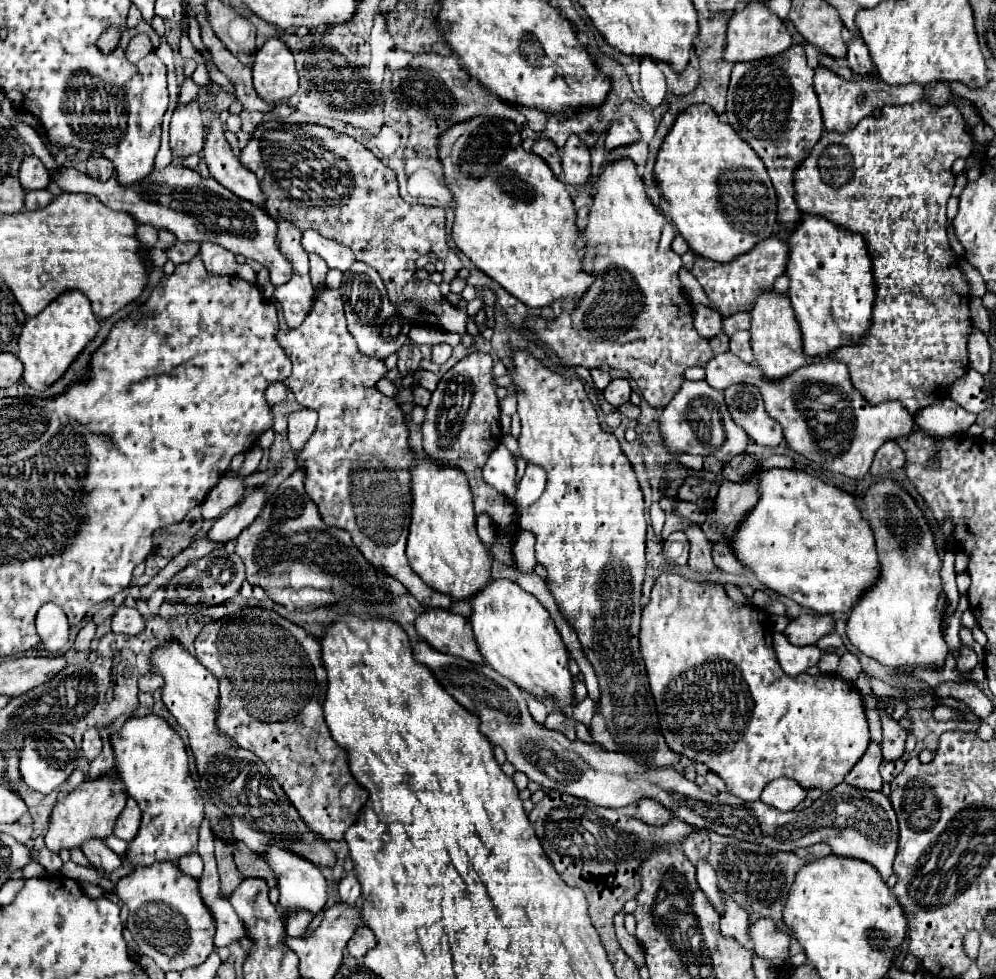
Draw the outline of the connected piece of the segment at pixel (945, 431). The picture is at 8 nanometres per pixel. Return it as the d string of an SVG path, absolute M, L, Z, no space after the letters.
M949 396L919 410L919 414L915 416L917 426L929 432L931 436L949 436L955 432L967 432L967 428L975 424L975 420L977 414L967 412Z

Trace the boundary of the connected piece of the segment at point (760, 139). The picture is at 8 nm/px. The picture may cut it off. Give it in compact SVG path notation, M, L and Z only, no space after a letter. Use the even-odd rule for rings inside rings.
M791 46L769 58L735 64L727 92L725 120L763 160L777 192L777 234L783 236L783 230L793 230L801 218L801 210L795 206L793 170L811 154L823 134L819 102L813 90L813 70L807 66L805 50Z

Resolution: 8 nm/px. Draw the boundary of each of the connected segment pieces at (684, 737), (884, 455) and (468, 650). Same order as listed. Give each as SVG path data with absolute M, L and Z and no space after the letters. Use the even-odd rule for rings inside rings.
M663 572L651 592L651 600L643 610L643 618L641 618L641 632L639 632L639 642L641 642L641 656L643 662L647 666L647 676L649 676L649 684L651 684L651 692L655 698L655 706L657 706L657 714L659 714L659 722L661 722L661 732L669 744L669 748L677 754L685 754L687 758L707 764L711 772L715 772L717 776L721 776L721 780L725 782L727 790L739 798L743 798L745 802L755 802L759 800L763 788L781 776L793 778L799 786L803 786L805 790L809 788L821 788L823 792L835 788L837 784L843 782L843 778L847 776L847 772L851 770L851 766L855 766L855 762L865 754L867 746L869 746L869 728L867 728L867 716L863 710L863 700L859 690L853 688L851 682L843 680L843 678L835 678L835 676L809 676L809 674L801 674L799 678L789 678L777 658L775 658L775 650L773 650L773 642L771 642L771 618L765 610L753 606L753 604L737 604L733 602L727 592L723 590L723 586L715 580L703 580L703 578L685 578L681 574L671 574L671 572Z
M889 440L877 450L877 454L873 458L873 464L871 464L871 476L887 478L895 470L899 470L903 464L905 464L903 450L893 440Z
M427 608L421 616L417 616L415 628L417 634L435 650L461 656L475 664L485 664L467 618L447 610Z

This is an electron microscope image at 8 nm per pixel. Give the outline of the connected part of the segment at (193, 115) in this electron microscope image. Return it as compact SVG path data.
M197 102L177 106L171 118L171 150L173 158L199 154L205 144L205 128Z

